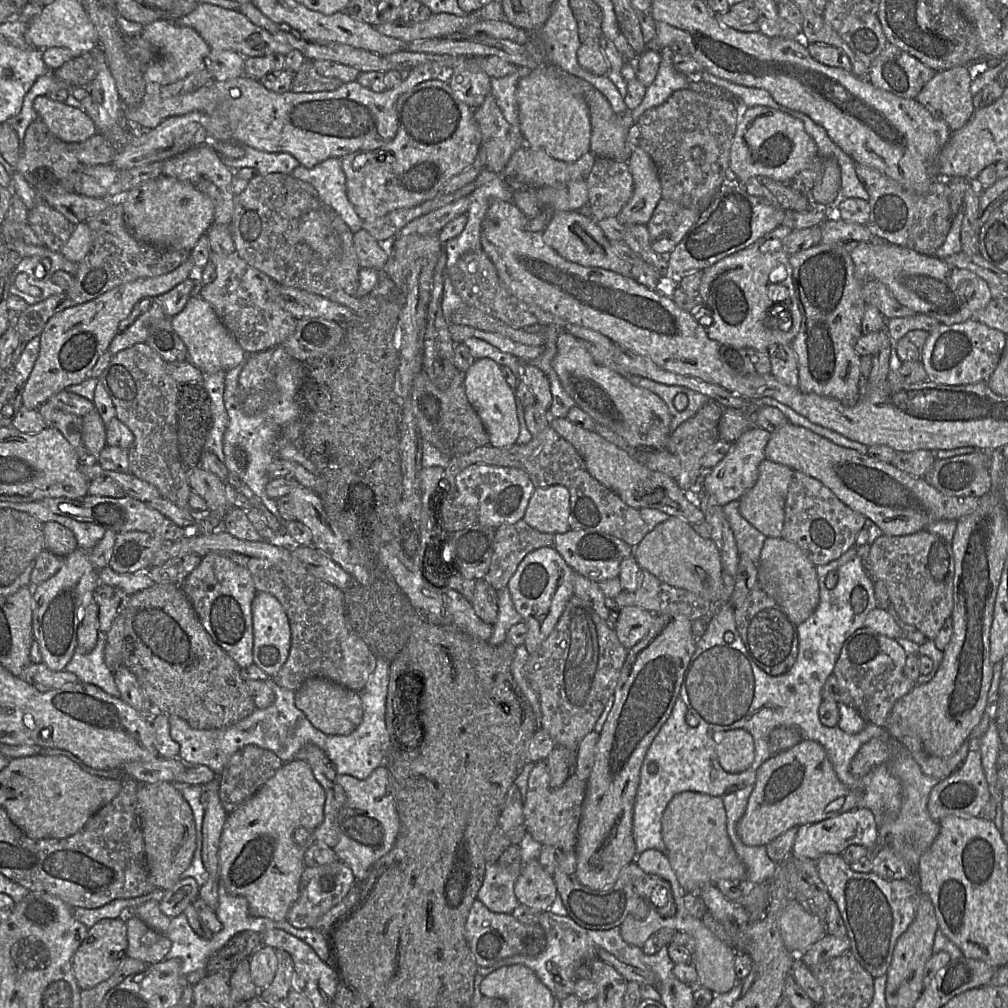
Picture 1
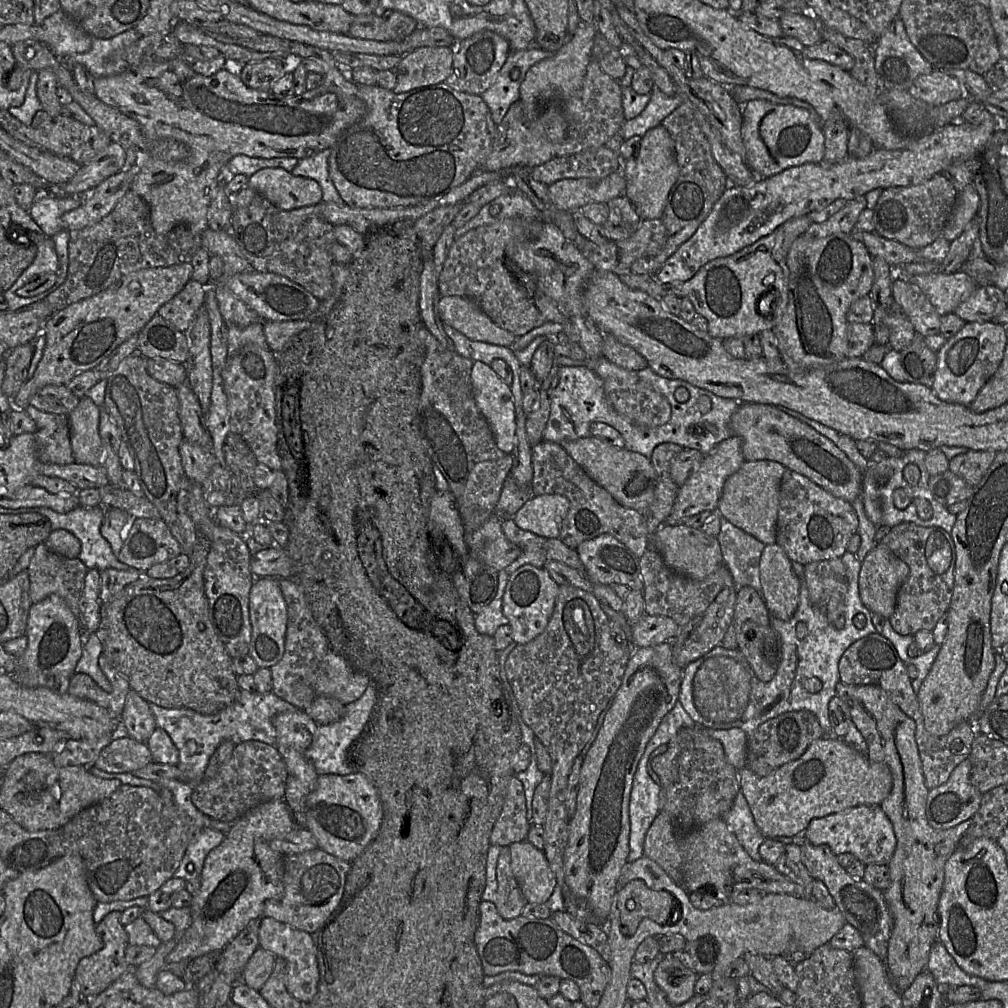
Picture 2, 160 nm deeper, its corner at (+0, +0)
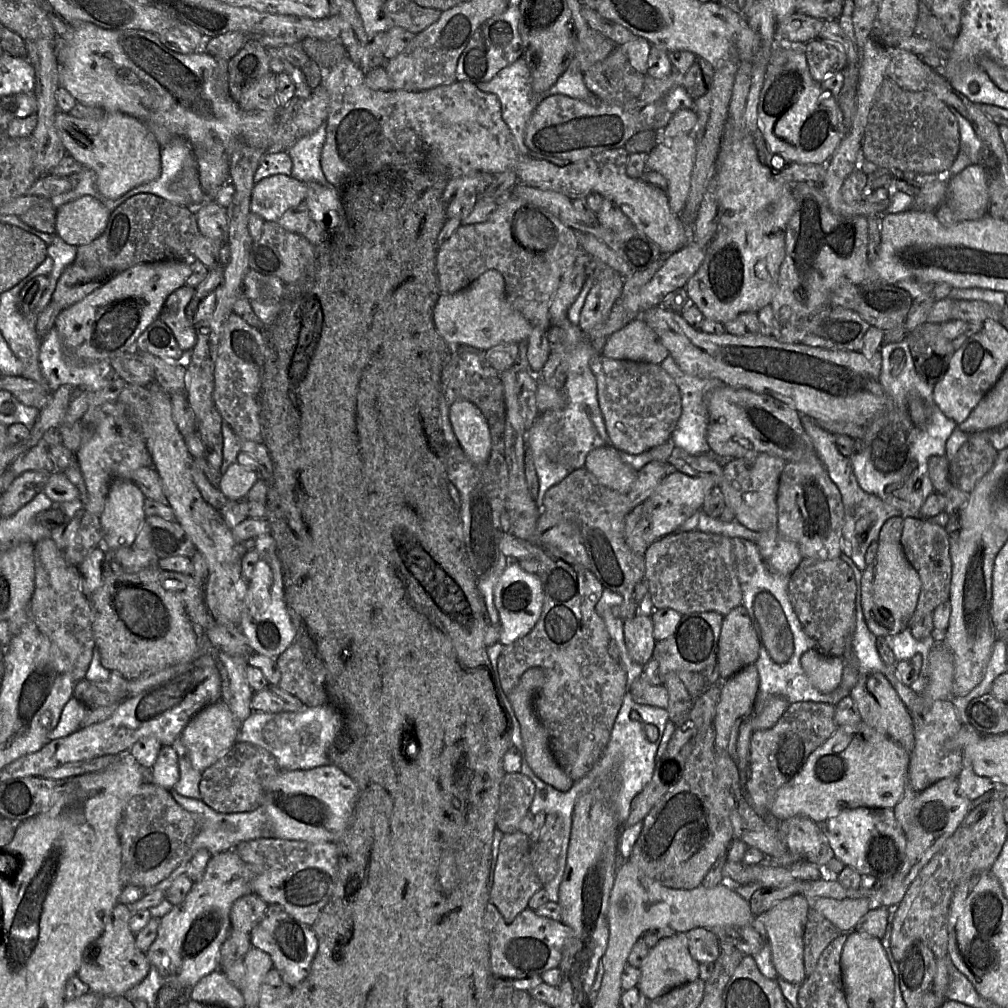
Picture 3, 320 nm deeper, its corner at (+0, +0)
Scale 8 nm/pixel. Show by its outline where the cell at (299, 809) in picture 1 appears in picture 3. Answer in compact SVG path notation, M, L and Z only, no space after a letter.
M233 850L211 856L202 877L194 883L183 902L160 919L157 938L146 952L149 963L156 967L166 985L193 988L203 977L219 969L223 943L231 930L230 912L234 902L252 893L253 873Z

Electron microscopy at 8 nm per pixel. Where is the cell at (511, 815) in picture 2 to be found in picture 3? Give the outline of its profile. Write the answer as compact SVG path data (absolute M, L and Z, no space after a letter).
M523 773L505 774L501 786L496 828L501 834L519 831L521 820L527 815L535 787Z

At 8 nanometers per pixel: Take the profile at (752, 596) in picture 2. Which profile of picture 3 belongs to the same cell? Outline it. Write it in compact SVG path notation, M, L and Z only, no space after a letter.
M744 605L732 609L721 626L717 649L720 679L727 680L746 666L757 661L760 641Z

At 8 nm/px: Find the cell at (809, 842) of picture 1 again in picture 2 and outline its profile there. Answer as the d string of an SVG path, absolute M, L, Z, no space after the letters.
M859 805L813 819L801 839L816 846L827 845L837 856L851 853L865 865L888 865L897 843L892 823L879 805Z

